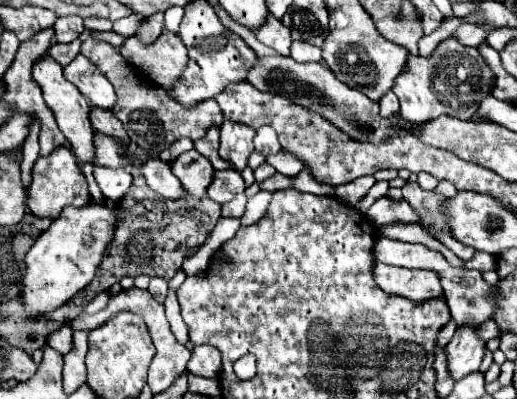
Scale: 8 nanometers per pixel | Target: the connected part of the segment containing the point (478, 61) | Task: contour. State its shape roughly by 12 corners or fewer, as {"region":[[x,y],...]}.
{"region":[[454,36],[408,54],[392,92],[420,124],[476,110],[494,72]]}

